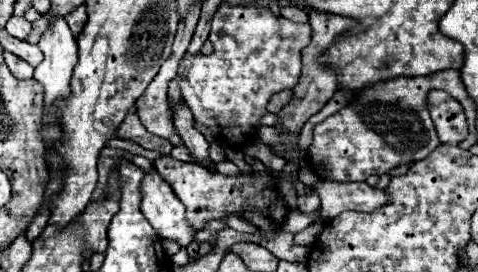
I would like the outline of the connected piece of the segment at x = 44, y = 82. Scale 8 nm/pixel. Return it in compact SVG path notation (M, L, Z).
M53 16L39 44L45 60L35 68L35 80L45 88L45 118L57 98L69 96L71 72L77 64L77 40L73 38L65 18Z

